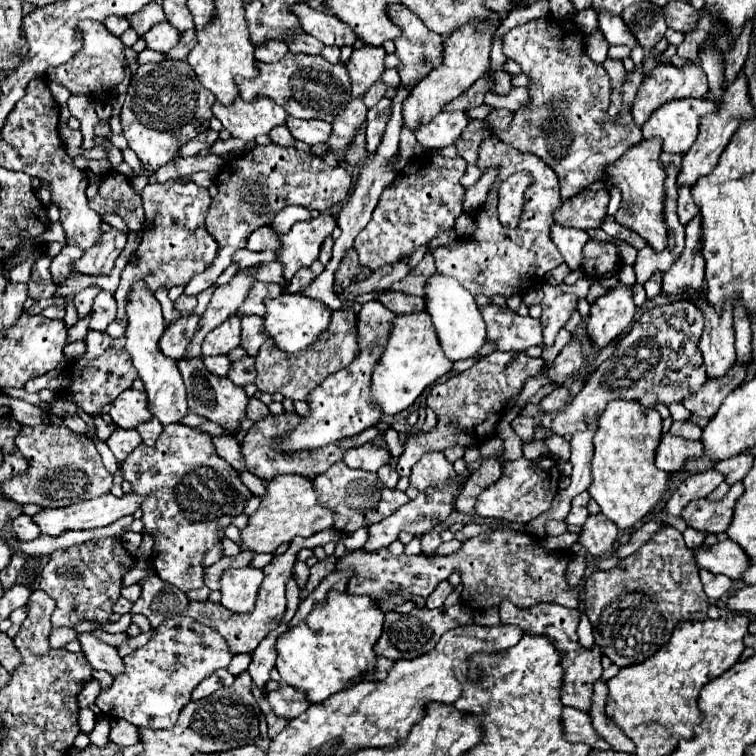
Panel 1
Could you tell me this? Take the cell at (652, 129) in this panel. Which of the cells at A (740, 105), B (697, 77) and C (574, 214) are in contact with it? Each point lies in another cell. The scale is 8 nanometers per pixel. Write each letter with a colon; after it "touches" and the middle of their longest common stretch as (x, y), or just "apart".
A: touches (699, 126)
B: touches (668, 102)
C: apart

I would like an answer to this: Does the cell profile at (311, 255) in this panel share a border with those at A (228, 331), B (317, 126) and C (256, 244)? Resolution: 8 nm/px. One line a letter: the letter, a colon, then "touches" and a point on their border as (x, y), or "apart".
A: apart
B: apart
C: touches (281, 242)

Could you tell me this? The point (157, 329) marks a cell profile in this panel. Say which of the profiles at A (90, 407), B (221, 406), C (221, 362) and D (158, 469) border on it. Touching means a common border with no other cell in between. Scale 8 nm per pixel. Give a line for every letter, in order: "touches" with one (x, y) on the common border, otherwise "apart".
A: touches (130, 356)
B: touches (183, 384)
C: apart
D: touches (170, 424)

